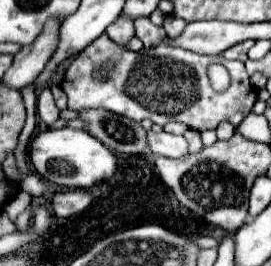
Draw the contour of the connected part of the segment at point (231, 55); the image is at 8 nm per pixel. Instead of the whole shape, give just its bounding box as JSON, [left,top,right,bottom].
[222,39,254,61]

